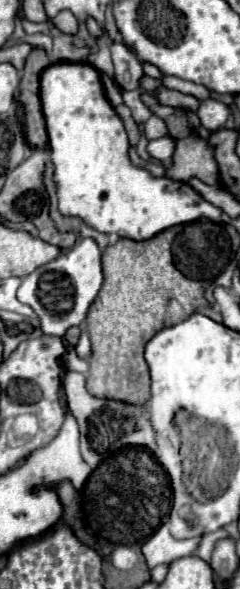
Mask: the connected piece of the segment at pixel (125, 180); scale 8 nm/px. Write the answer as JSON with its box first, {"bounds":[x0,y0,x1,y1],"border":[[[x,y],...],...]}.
{"bounds":[40,63,222,241],"border":[[[52,63],[40,75],[40,99],[48,131],[48,153],[54,163],[54,183],[58,197],[58,211],[64,217],[80,217],[88,227],[118,235],[120,239],[144,241],[154,235],[186,221],[210,219],[220,221],[222,211],[200,197],[188,183],[174,181],[170,177],[152,177],[144,167],[136,167],[130,161],[130,139],[122,119],[110,105],[104,93],[104,85],[96,67],[88,63]]]}

